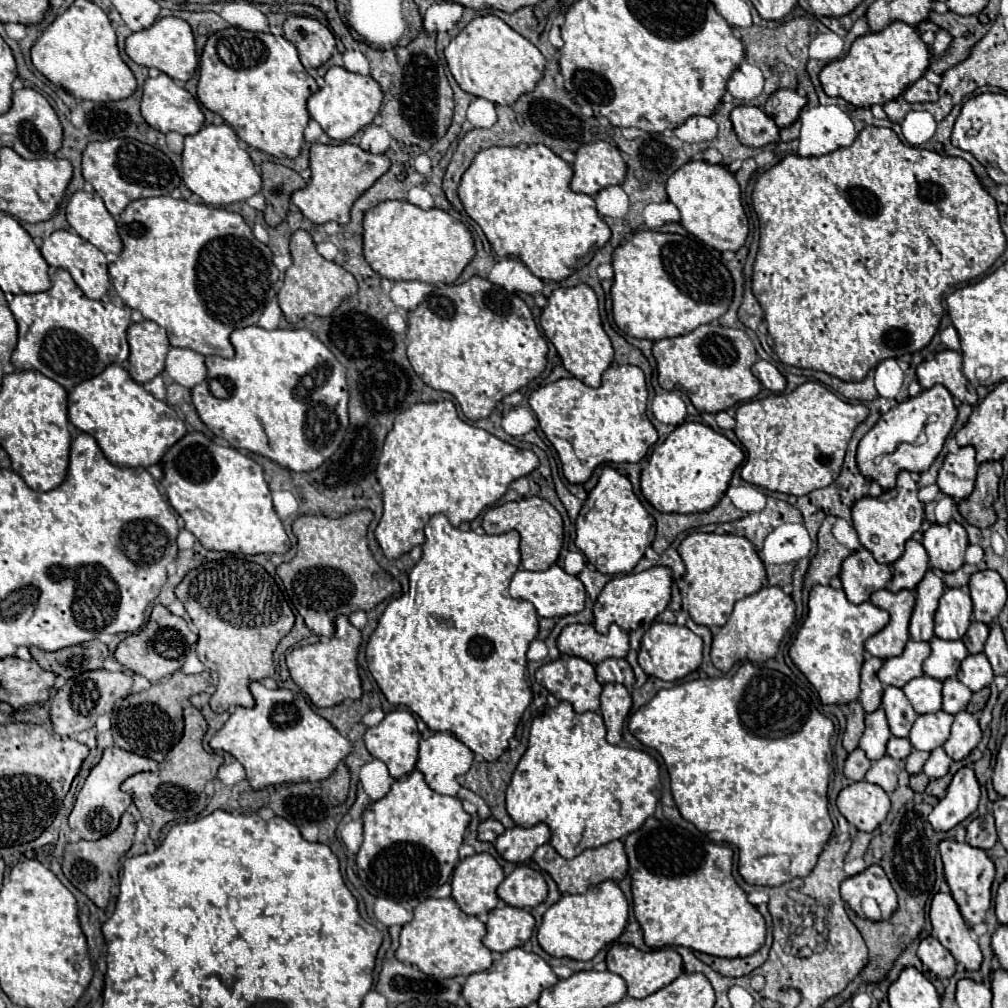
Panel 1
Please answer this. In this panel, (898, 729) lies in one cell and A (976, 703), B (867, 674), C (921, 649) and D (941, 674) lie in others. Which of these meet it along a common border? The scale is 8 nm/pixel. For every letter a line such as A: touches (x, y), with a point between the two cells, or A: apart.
A: apart
B: touches (882, 697)
C: touches (893, 686)
D: apart

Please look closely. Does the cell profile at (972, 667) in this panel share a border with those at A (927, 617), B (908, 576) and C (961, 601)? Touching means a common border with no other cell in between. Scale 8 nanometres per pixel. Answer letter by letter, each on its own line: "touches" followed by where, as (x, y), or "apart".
A: apart
B: apart
C: apart

